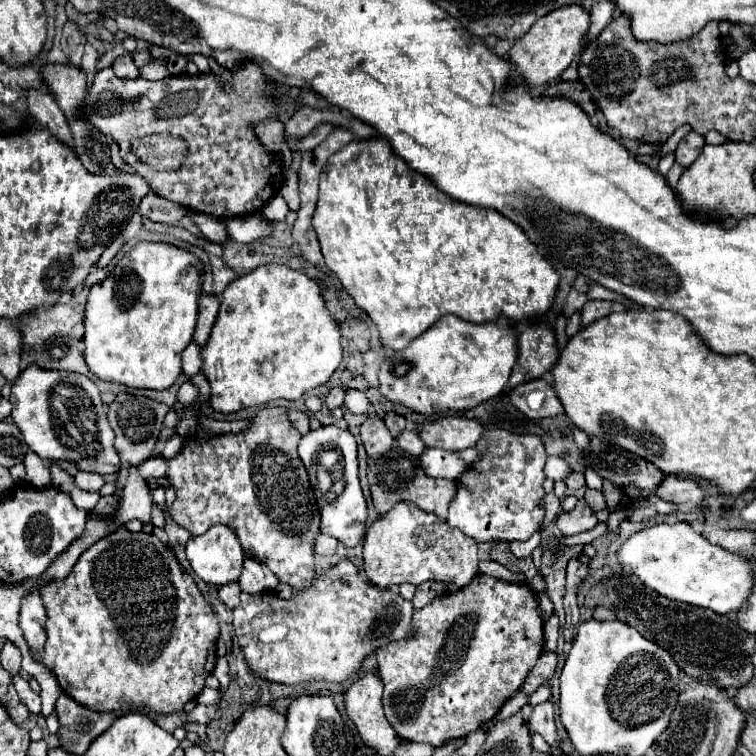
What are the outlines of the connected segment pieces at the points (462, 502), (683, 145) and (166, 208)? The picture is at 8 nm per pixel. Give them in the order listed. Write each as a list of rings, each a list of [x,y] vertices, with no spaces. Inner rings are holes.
[[[488,427],[484,439],[478,443],[478,449],[482,451],[482,461],[474,463],[464,475],[458,477],[458,493],[454,501],[450,503],[448,513],[448,525],[458,527],[464,531],[464,535],[472,537],[476,543],[484,541],[526,541],[540,529],[544,511],[540,509],[540,501],[546,495],[542,489],[544,483],[544,463],[546,463],[546,451],[544,443],[538,435],[514,435],[506,429]]]
[[[690,131],[682,141],[680,141],[680,145],[678,145],[678,149],[676,149],[676,161],[686,169],[686,167],[690,167],[694,161],[696,161],[696,157],[702,153],[702,147],[704,147],[704,137],[702,135],[698,135],[698,133],[694,133],[694,131]]]
[[[148,193],[142,201],[142,215],[148,217],[150,221],[156,223],[164,223],[164,225],[174,225],[176,221],[180,221],[182,217],[186,217],[190,211],[186,211],[186,207],[178,207],[178,203],[170,203],[168,199],[156,195],[156,193]]]

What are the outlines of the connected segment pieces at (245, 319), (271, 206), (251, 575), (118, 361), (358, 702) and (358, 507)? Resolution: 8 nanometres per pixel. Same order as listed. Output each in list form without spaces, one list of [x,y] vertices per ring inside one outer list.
[[[262,265],[262,267],[254,269],[254,271],[250,271],[248,275],[238,277],[236,281],[232,281],[232,283],[226,287],[226,291],[222,293],[220,303],[222,303],[222,305],[220,305],[220,311],[218,311],[218,319],[216,319],[216,323],[214,323],[214,327],[212,327],[210,339],[208,339],[208,343],[202,347],[202,353],[200,353],[200,357],[202,357],[202,369],[200,369],[200,371],[204,373],[204,377],[208,379],[208,383],[210,383],[210,387],[212,387],[212,391],[210,391],[210,407],[212,407],[214,411],[230,415],[230,413],[236,413],[236,411],[240,411],[240,409],[264,405],[264,403],[270,403],[270,401],[276,401],[276,399],[296,401],[296,399],[300,399],[306,391],[324,385],[324,383],[332,377],[332,373],[336,371],[336,367],[340,365],[340,359],[342,359],[342,335],[340,335],[340,327],[338,327],[338,323],[332,319],[332,315],[328,313],[328,309],[326,309],[326,305],[324,305],[324,299],[322,299],[322,295],[320,295],[320,287],[316,285],[316,281],[308,279],[304,273],[294,271],[294,269],[286,267],[286,265]]]
[[[276,195],[274,199],[270,199],[270,203],[266,203],[266,207],[262,211],[270,221],[284,221],[284,217],[288,213],[288,205],[282,195]]]
[[[256,559],[244,561],[244,571],[238,579],[238,585],[244,593],[250,593],[250,595],[264,591],[264,571],[262,571],[262,565]]]
[[[138,243],[126,259],[122,259],[110,277],[94,285],[88,295],[84,315],[84,361],[88,369],[102,381],[122,383],[136,389],[168,389],[182,373],[182,351],[192,343],[198,297],[202,285],[202,263],[190,251],[168,243]]]
[[[368,673],[346,691],[346,715],[356,725],[366,747],[376,749],[378,755],[392,755],[400,739],[392,731],[382,711],[382,681]]]
[[[336,425],[318,427],[300,439],[298,455],[308,471],[314,497],[318,499],[322,533],[342,541],[346,547],[356,547],[366,531],[366,499],[358,481],[358,451],[354,435]]]

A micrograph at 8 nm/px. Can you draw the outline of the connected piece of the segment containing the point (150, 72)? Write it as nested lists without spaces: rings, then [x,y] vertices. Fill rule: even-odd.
[[[158,61],[148,63],[148,65],[140,67],[140,73],[142,73],[142,79],[150,79],[150,81],[170,77],[170,71],[168,71],[168,69],[166,69],[162,63],[158,63]]]

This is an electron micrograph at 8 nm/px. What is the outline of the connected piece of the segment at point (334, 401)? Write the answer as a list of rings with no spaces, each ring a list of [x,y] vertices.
[[[334,387],[334,389],[328,393],[328,397],[324,399],[326,407],[328,407],[328,409],[342,407],[342,403],[344,403],[344,393],[346,393],[346,389],[344,389],[344,387]]]

